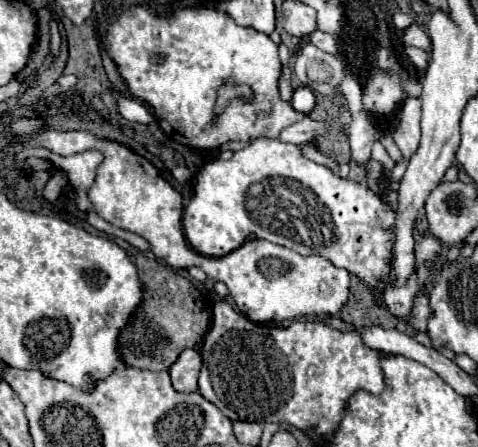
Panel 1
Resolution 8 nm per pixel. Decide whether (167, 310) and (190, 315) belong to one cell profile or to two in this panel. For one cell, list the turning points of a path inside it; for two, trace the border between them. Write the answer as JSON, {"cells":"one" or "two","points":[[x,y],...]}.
{"cells":"one","points":[[179,311]]}

